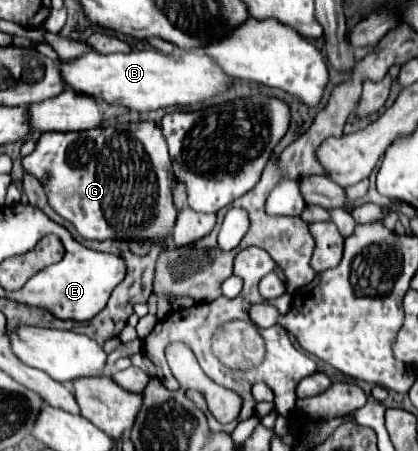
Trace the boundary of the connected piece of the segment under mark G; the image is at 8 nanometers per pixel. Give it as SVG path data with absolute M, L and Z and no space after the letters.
M154 121L116 123L116 125L94 127L94 129L86 129L86 131L70 131L70 133L42 133L42 137L36 143L34 153L24 157L22 165L24 165L24 171L32 173L38 181L42 181L52 209L58 215L62 215L66 221L70 221L76 227L76 231L86 239L98 239L98 241L104 241L108 237L110 239L166 239L166 237L172 235L172 227L174 227L174 221L176 221L176 207L172 203L172 187L176 185L176 177L172 173L172 161L170 161L170 155L168 155L164 135Z

